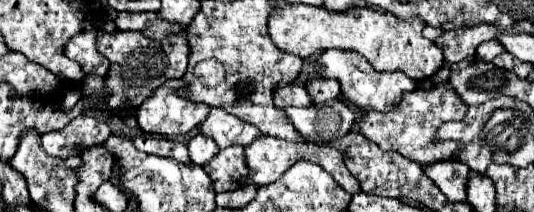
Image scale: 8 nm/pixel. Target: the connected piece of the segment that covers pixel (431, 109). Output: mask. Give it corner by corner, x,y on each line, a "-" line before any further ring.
443,82
429,90
413,90
405,92
401,100
397,102
395,110
389,112
367,112
363,114
359,126
365,138
375,142
383,150
399,152
401,156
415,160
417,164
425,166
425,162
439,162
439,160
451,160
453,154
459,150
459,142
435,142
437,130
441,124
449,120
461,120
467,112
467,104
455,94
455,90
449,86
449,82

